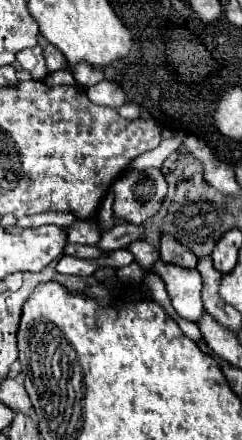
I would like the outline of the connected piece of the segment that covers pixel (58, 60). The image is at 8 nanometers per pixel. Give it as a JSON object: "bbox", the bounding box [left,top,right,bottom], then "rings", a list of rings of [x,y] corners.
{"bbox":[43,44,69,72],"rings":[[[47,44],[47,46],[45,46],[43,56],[45,56],[45,62],[47,62],[49,72],[57,72],[57,70],[63,70],[63,68],[69,66],[67,60],[65,60],[65,56],[63,56],[53,44]]]}

